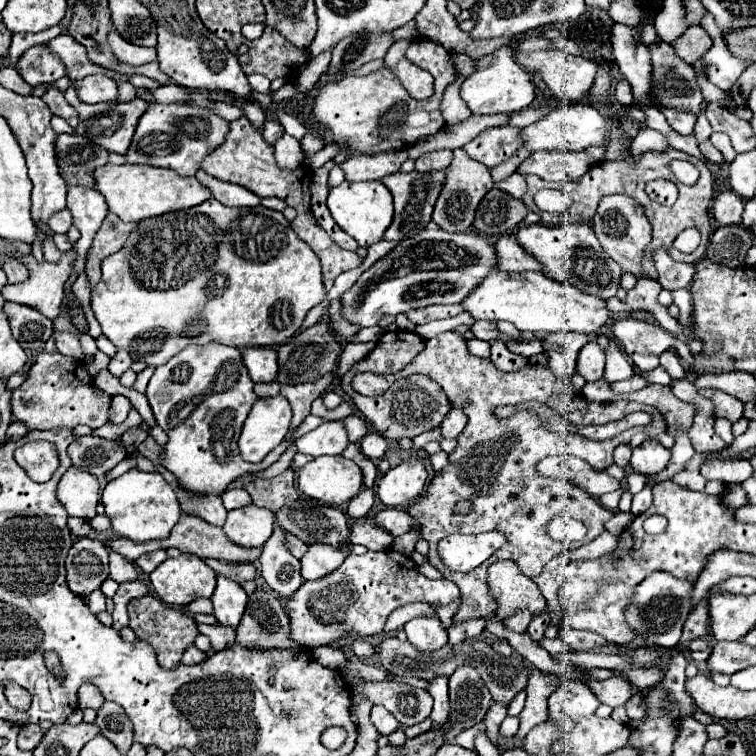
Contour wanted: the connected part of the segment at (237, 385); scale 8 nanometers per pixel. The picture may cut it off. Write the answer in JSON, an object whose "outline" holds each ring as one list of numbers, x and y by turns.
{"outline":[[208,343,206,347,190,345,190,347,182,349,178,355,174,355,166,365,160,365,154,371,154,375,148,383,148,389,146,389,146,397,154,411,156,425,162,427,168,435,162,465,176,477,178,485,184,491,194,493,194,495,222,495,234,479,238,479,244,473,265,470,280,458,291,443,300,439,300,435,306,435,308,431,316,429,322,423,320,417,308,415,293,435,286,437,262,462,246,463,238,451,238,433,242,429,242,421,248,417,254,401,258,399,254,395,252,387,254,387,254,383,248,377,248,371,242,363,240,351,234,347,222,347,218,343]]}

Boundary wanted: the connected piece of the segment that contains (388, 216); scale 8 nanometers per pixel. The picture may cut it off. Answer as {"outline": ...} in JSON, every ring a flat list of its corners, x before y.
{"outline":[[344,181,342,185,332,187,328,195,328,209,334,221,340,225,340,229,354,237,360,247,370,247,372,243,378,243,384,231,390,227,394,215,392,193,382,181,360,181,360,183]]}

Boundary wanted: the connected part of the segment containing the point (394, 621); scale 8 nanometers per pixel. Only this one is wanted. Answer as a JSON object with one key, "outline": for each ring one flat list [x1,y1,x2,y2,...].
{"outline":[[408,603,404,607,398,607,386,621,384,625,384,633,392,633,392,631,400,631,404,627,406,621,410,621,414,615,434,615,432,607,426,603]]}

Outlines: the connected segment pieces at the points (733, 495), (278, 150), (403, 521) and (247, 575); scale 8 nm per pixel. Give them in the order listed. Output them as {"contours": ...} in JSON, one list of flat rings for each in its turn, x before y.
{"contours":[[[730,485,726,487,726,493,722,495,724,503,732,509,738,509,738,507,744,507,748,503,748,497,746,497,746,491,740,487,740,485]],[[284,135,274,143,275,159,282,169,296,169,303,164,305,154,296,139,284,139]],[[384,509,374,517,374,523,386,529,392,537,400,537,414,527,414,519,404,509]],[[204,559,204,563,208,565,208,567,212,567,216,573,220,573,220,575,226,575,226,577,230,577,230,579,234,579,236,583,244,583,244,581,250,581,250,579,254,579,256,577,256,569,254,569,254,565,252,563,222,563,222,561,218,561,218,559]]]}

